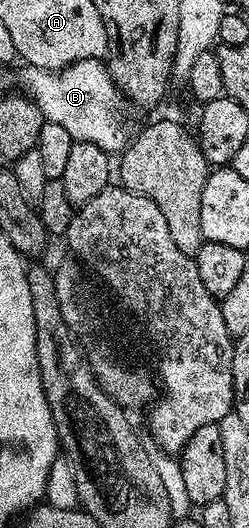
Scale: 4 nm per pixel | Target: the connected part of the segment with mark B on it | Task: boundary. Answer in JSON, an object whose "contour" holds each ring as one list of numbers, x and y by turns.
{"contour":[[86,59,59,71,33,65,24,65,21,70,19,88,36,102,45,121,62,123,62,127,70,131,73,141,94,143,94,147,102,147,109,155,119,154,127,146,130,132,124,118,126,98,112,81,103,60]]}

